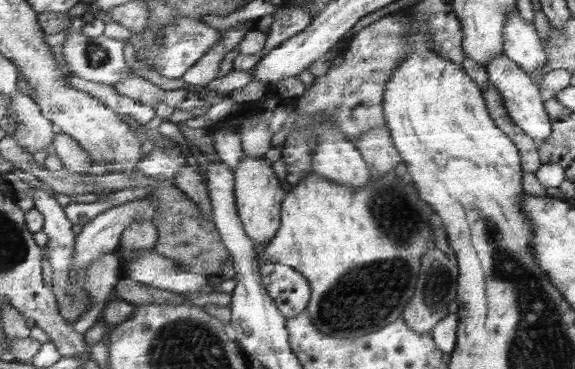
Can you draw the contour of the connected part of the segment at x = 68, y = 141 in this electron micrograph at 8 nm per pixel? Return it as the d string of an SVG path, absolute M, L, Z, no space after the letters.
M59 132L54 139L54 150L62 161L63 167L74 173L86 174L87 169L95 164L89 153L83 151L81 145L69 134Z

